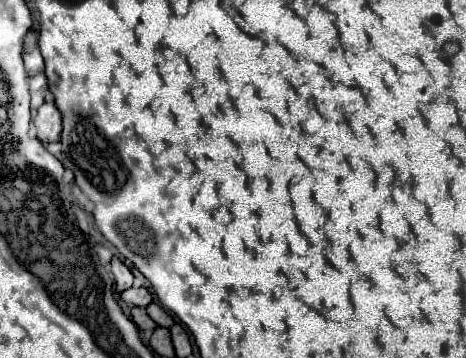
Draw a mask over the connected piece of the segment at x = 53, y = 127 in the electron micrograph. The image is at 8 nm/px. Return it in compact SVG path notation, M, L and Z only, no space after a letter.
M42 103L38 107L34 125L36 125L38 139L42 143L58 141L60 139L60 131L62 131L62 117L60 117L60 111L56 109L56 105L54 103Z

